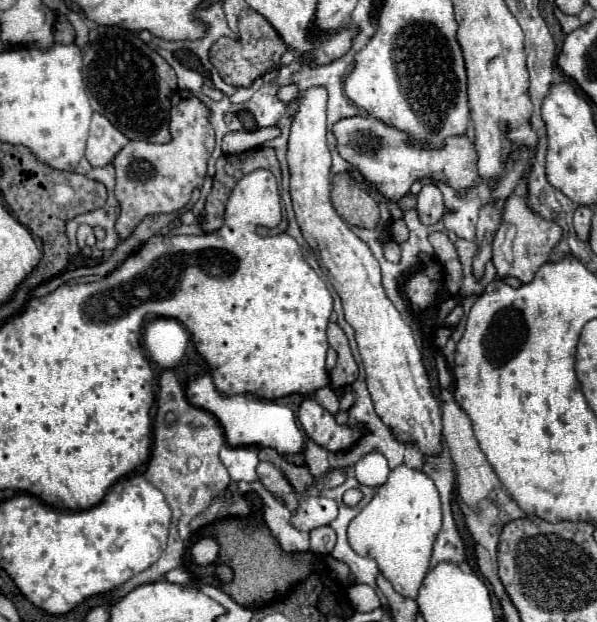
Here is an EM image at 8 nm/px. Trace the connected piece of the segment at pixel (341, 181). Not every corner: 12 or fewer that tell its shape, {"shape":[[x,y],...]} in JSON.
{"shape":[[345,171],[333,177],[331,201],[339,217],[375,229],[379,207]]}

